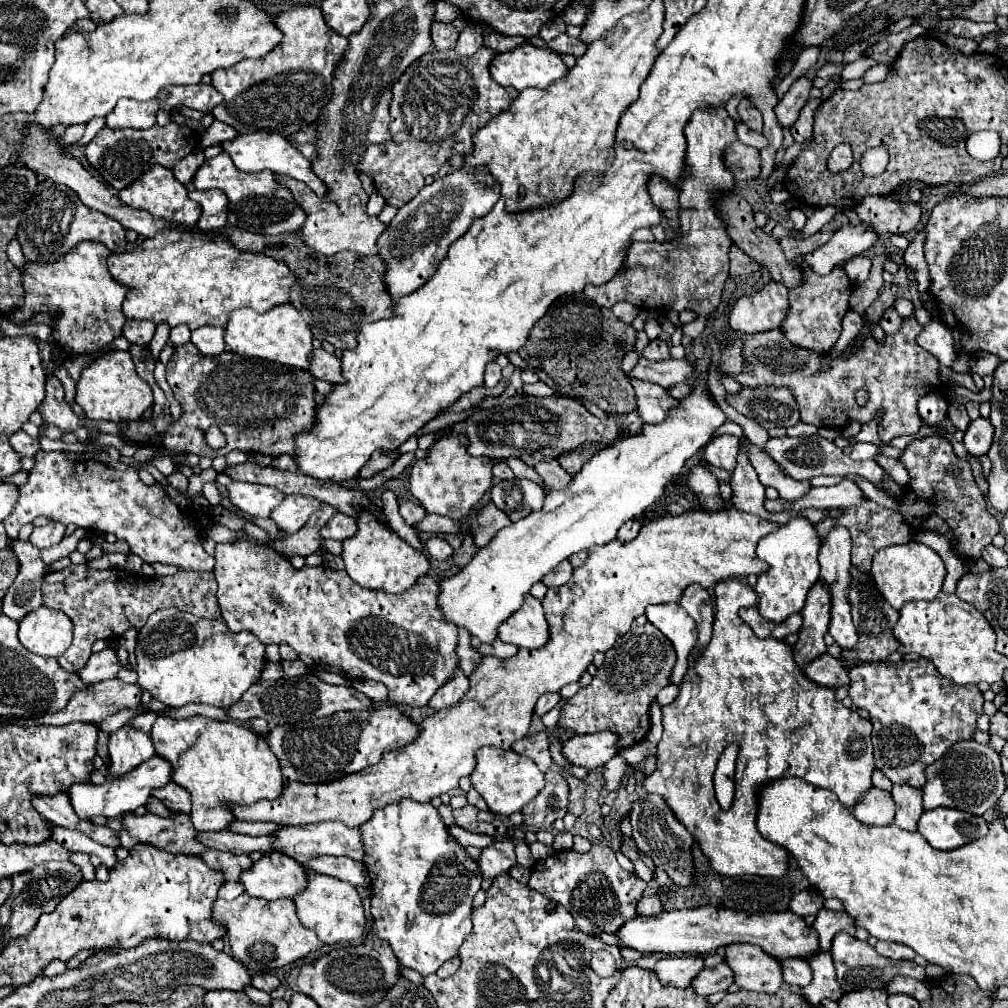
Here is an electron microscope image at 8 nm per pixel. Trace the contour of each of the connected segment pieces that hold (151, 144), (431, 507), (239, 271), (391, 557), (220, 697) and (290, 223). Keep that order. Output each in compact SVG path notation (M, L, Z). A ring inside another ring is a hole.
M169 121L163 127L161 125L153 125L149 129L119 129L119 131L111 131L111 129L103 127L91 139L91 143L85 147L85 155L87 155L89 163L103 175L103 179L107 183L111 183L113 189L121 191L123 187L127 187L133 181L137 181L155 163L171 169L175 163L179 163L183 157L187 157L193 151L197 141L199 141L197 133L193 133L189 127L177 125L173 121Z
M441 437L431 445L425 459L417 459L411 467L409 491L425 507L427 513L445 515L453 521L463 521L477 505L485 491L491 487L491 467L489 457L471 457L465 451L465 437Z
M161 229L155 237L145 239L137 251L113 253L107 265L111 275L131 289L123 301L123 313L127 319L149 319L153 323L167 321L171 327L185 323L189 329L203 325L225 327L229 323L229 313L239 307L251 307L257 313L265 313L277 305L289 303L289 289L297 285L297 273L293 273L283 261L265 253L239 253L239 249L233 249L233 245L221 235L209 237L199 231L181 229Z
M361 513L361 517L357 517L357 527L359 531L351 539L343 541L341 557L345 563L345 571L361 587L401 595L411 585L415 585L415 581L421 575L429 573L431 569L429 557L423 551L413 549L409 543L397 537L397 533L391 533L385 525L381 525L375 517L371 517L371 513Z
M161 609L149 615L145 627L137 633L137 685L147 689L153 699L163 701L167 707L183 707L187 703L207 703L227 709L261 679L265 665L265 645L251 633L233 633L221 619L199 619L179 609Z
M221 151L217 157L207 159L195 179L193 185L197 189L221 189L229 197L229 225L239 229L249 229L251 233L261 235L279 235L287 231L299 231L305 223L305 211L297 201L293 201L293 193L285 189L271 171L263 173L245 173L233 165L233 159Z

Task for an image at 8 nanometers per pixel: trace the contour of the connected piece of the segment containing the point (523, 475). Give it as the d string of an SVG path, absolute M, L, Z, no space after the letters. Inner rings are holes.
M507 457L507 459L501 459L501 461L511 467L511 471L515 473L517 479L531 479L531 481L535 481L535 483L539 483L539 485L543 483L541 477L537 477L535 469L529 467L529 465L525 465L521 459L517 459L517 457Z

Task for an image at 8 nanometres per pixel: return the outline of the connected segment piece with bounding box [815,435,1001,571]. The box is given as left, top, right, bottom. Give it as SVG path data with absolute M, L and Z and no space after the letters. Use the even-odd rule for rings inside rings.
M925 437L911 441L897 459L909 473L909 483L903 485L903 493L895 495L897 509L885 509L869 499L863 499L861 505L843 509L839 517L825 515L823 521L815 525L815 531L821 541L835 527L847 527L853 539L853 567L861 571L869 571L873 555L889 545L907 545L915 541L915 533L919 529L929 529L945 535L951 543L951 551L959 559L979 561L981 551L991 543L991 539L999 533L999 521L989 511L985 499L973 501L967 493L979 493L977 483L973 479L971 465L967 461L957 459L953 447L943 437ZM957 465L959 471L953 473L949 467Z

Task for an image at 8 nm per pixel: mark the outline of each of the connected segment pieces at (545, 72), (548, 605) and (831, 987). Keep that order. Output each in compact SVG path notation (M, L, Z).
M521 43L505 53L495 55L489 65L489 73L499 85L523 91L527 87L547 89L549 85L553 85L557 79L561 79L567 73L567 67L551 47L535 47L531 43Z
M733 507L721 511L687 511L681 515L669 515L661 519L653 519L641 527L639 537L633 541L613 539L609 545L599 545L589 551L589 559L585 565L577 567L571 581L563 587L547 589L543 599L545 617L549 623L551 639L541 649L519 649L519 653L511 659L495 659L483 657L481 665L473 675L469 675L471 687L465 697L451 709L437 711L431 717L425 717L419 725L419 735L405 747L395 749L393 753L385 753L377 765L363 769L361 773L353 773L343 777L341 781L305 785L291 783L285 787L283 795L273 801L257 801L253 805L231 805L233 815L239 821L275 821L281 825L309 825L321 821L341 821L347 827L365 825L371 821L373 813L381 809L381 805L389 805L393 801L403 801L405 797L421 803L429 803L433 797L441 797L459 787L459 779L467 777L475 769L475 751L485 745L495 745L501 749L511 749L511 745L523 739L529 733L531 717L535 703L545 693L557 693L567 683L573 683L581 677L587 665L593 661L593 653L609 651L615 641L625 635L635 621L637 615L643 615L647 605L651 603L669 603L679 601L683 591L697 583L703 589L711 589L721 581L761 575L765 569L765 561L761 561L755 553L755 547L761 537L769 531L779 529L781 523L773 523L759 515L743 513Z
M821 951L815 953L813 957L807 959L811 969L813 969L813 981L811 985L807 985L801 995L811 1003L817 1005L821 999L831 999L831 1001L839 1001L841 995L845 993L837 981L837 973L835 973L835 965L831 961L831 953Z

